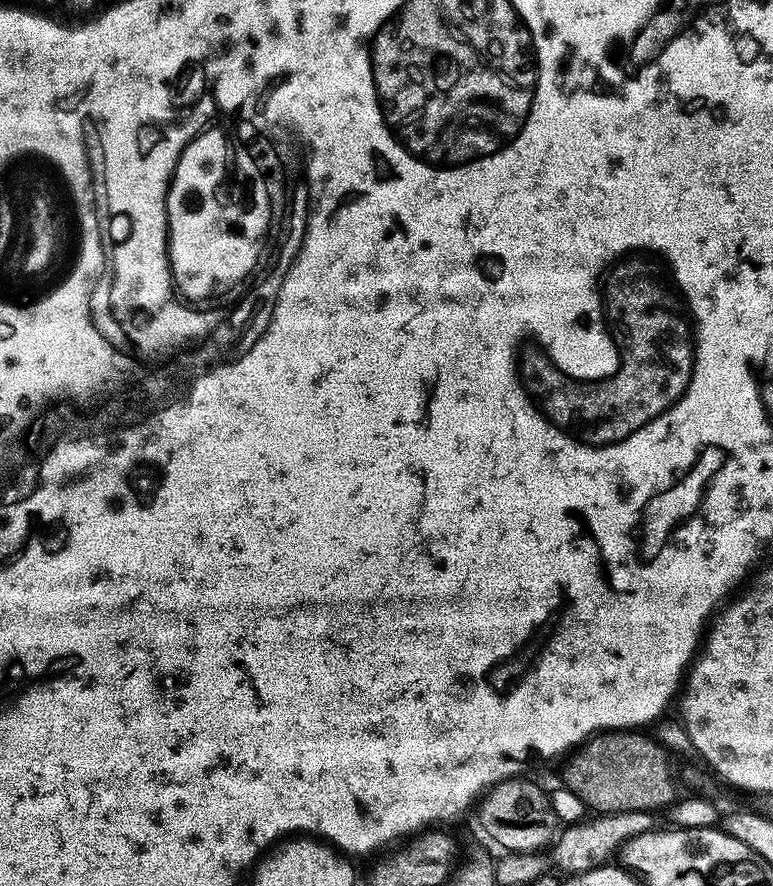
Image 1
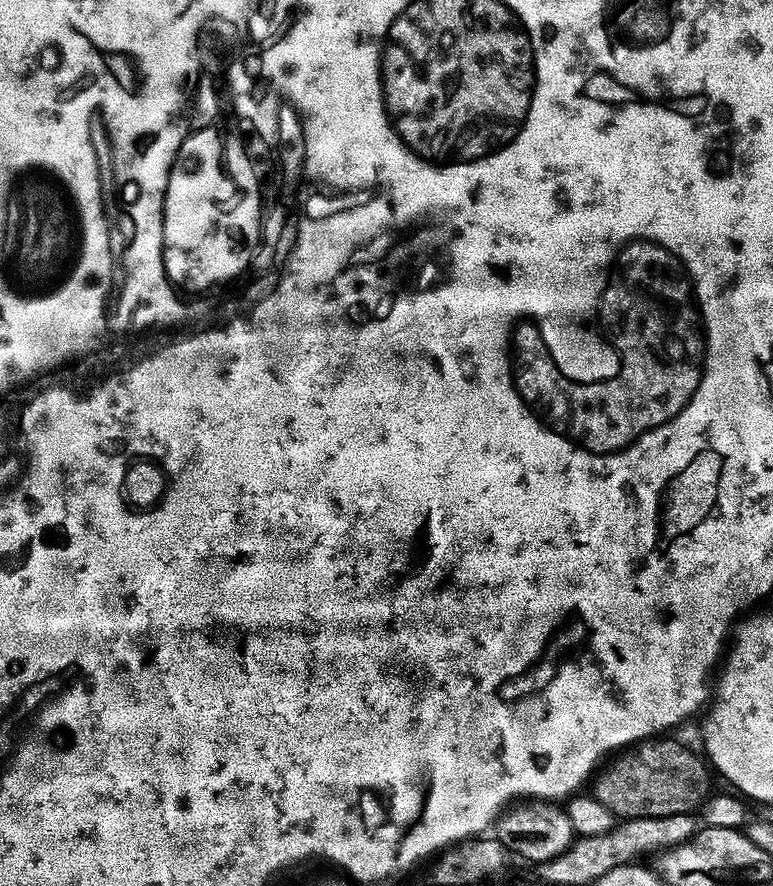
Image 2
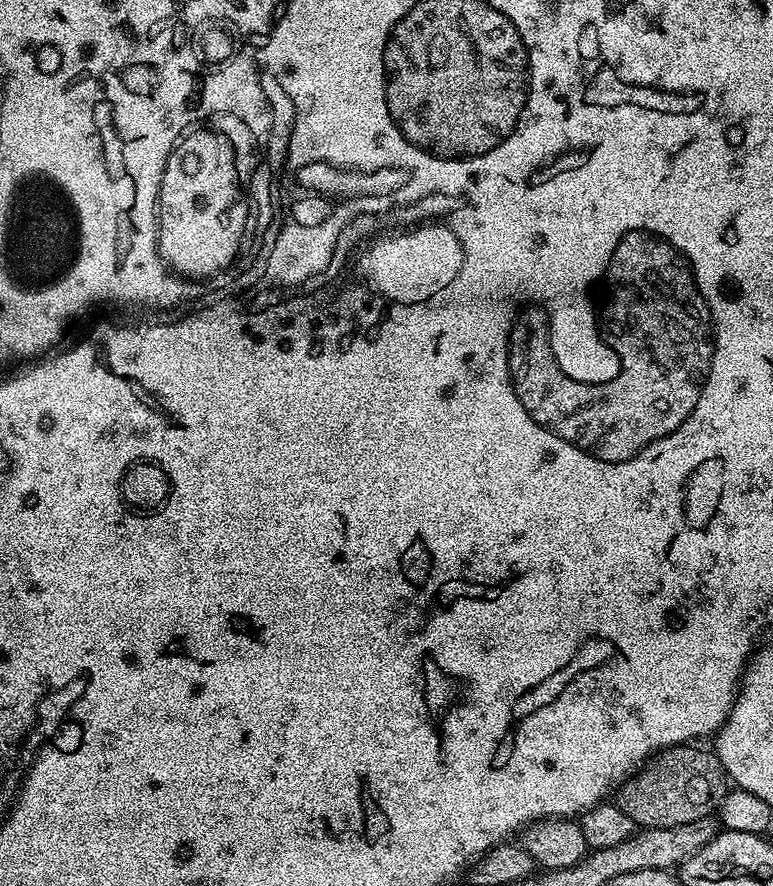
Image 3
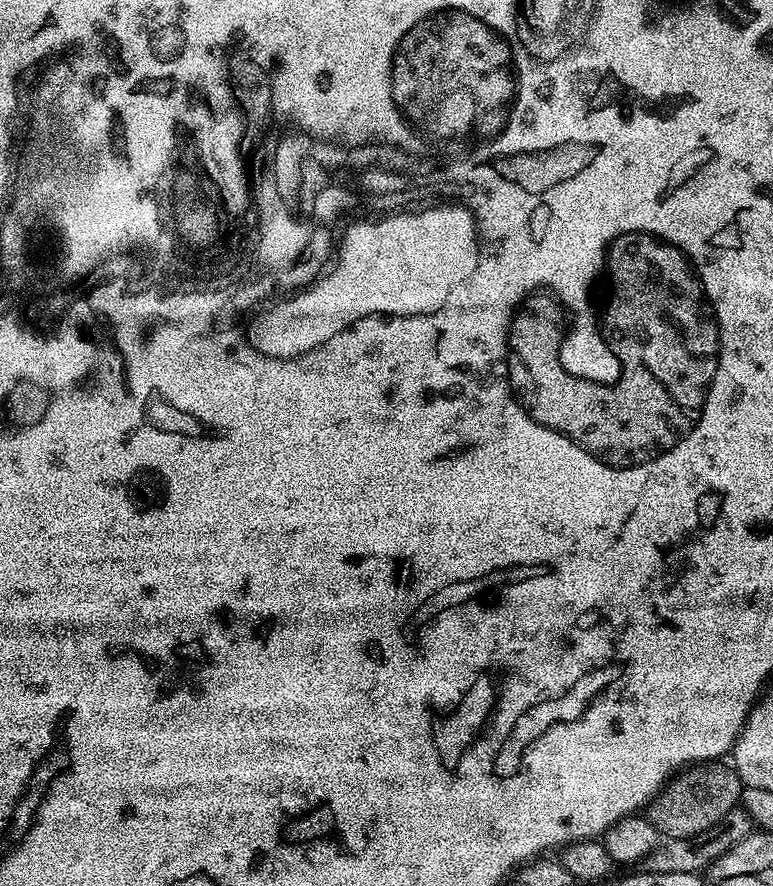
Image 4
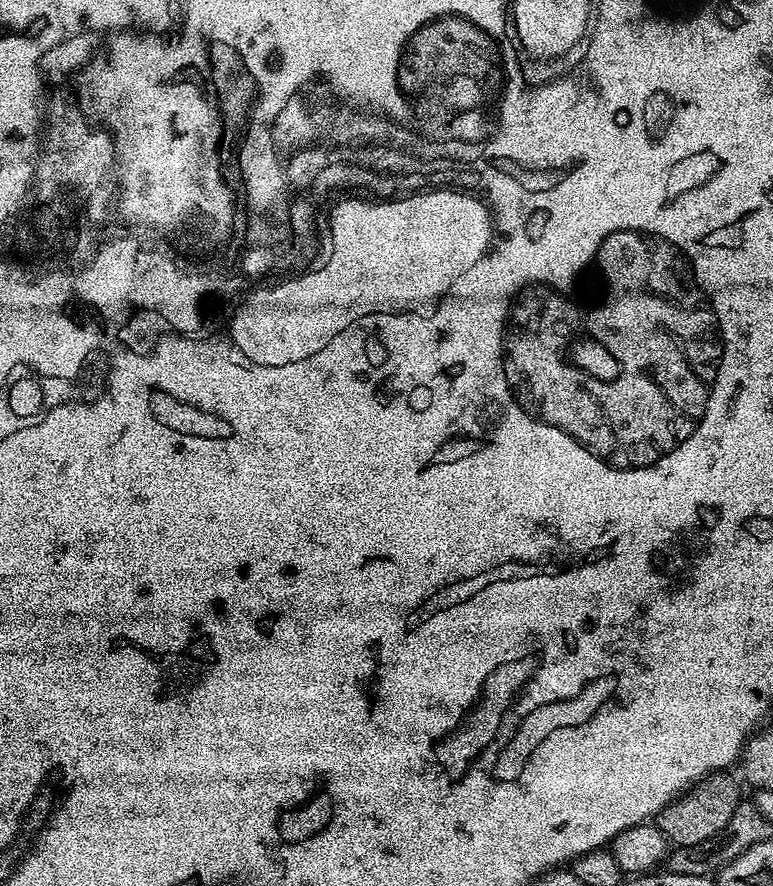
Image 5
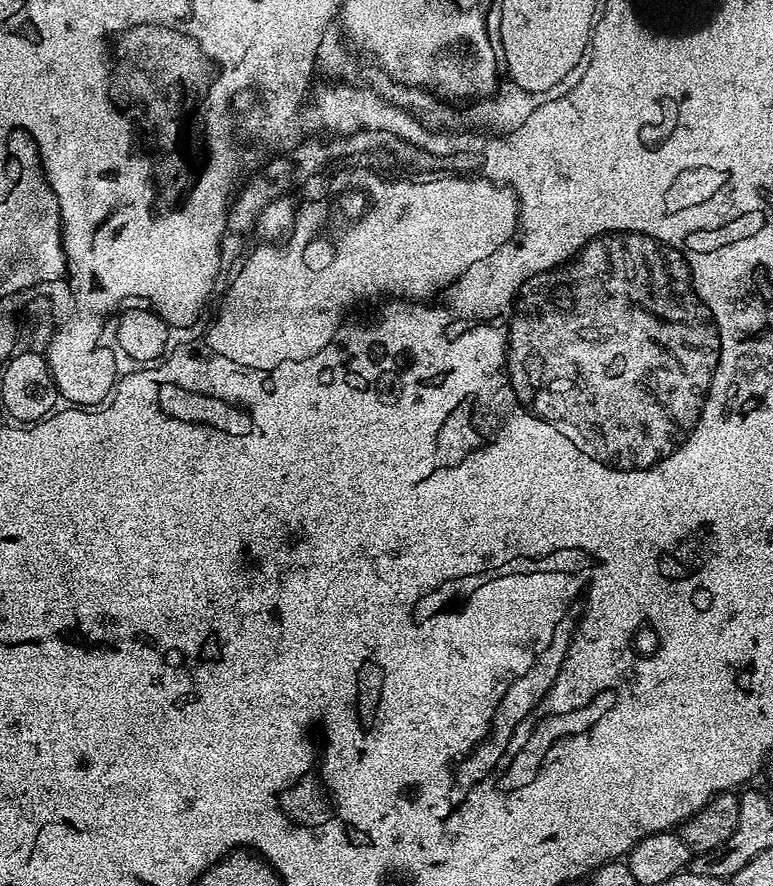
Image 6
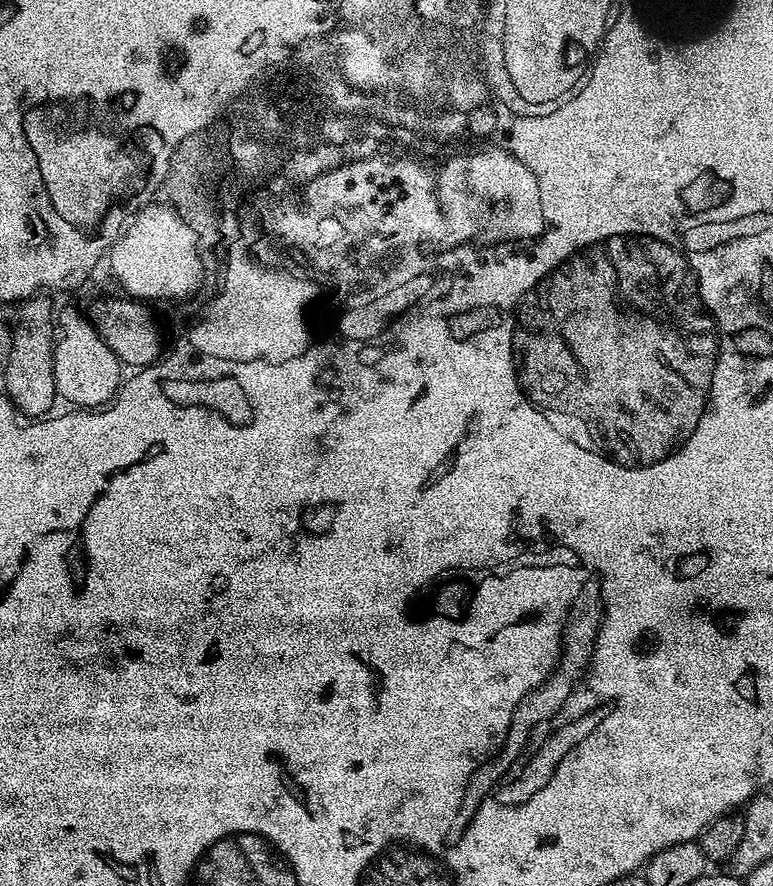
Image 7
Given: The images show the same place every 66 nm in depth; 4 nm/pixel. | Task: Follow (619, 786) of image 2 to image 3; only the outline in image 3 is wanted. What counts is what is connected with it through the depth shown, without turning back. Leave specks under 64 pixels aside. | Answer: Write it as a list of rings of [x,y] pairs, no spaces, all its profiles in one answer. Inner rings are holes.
[[[673,746],[657,752],[639,771],[619,785],[614,798],[615,806],[640,828],[673,828],[696,824],[699,820],[711,817],[730,791],[730,777],[715,751],[703,752],[696,747],[700,746]]]

